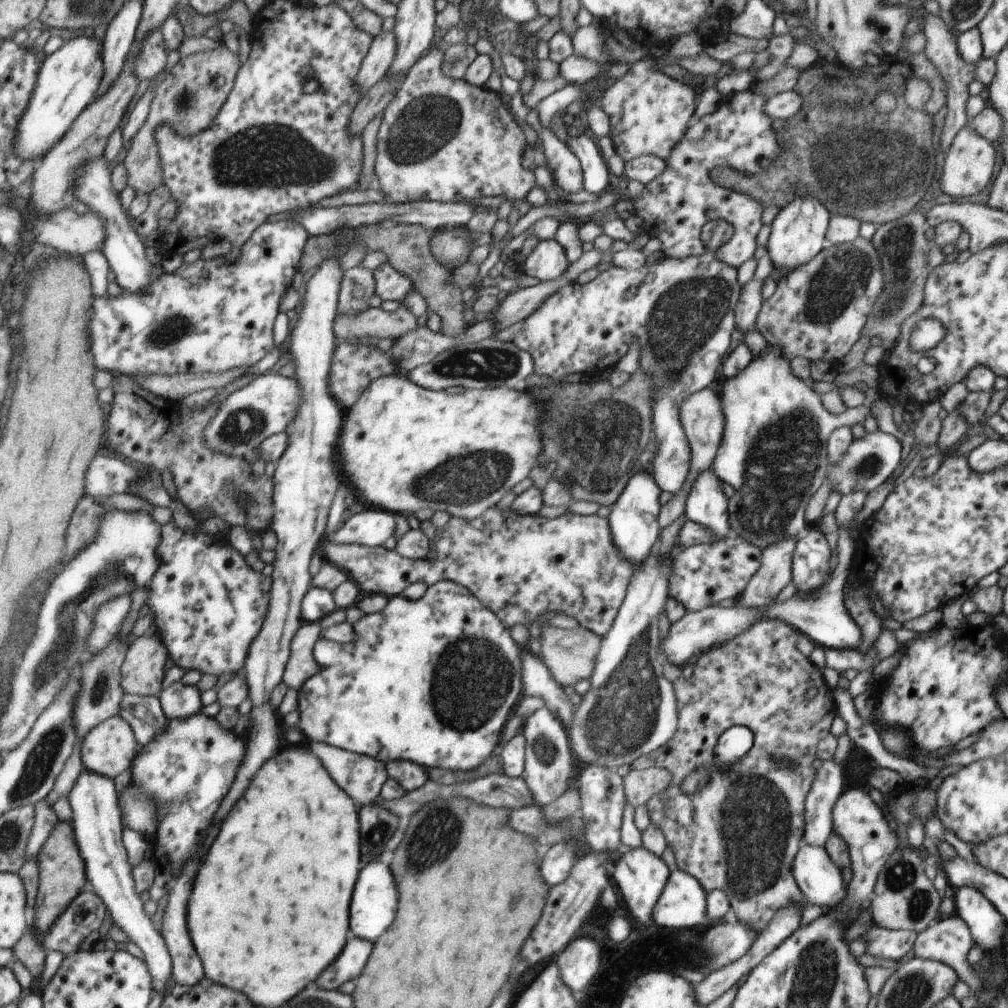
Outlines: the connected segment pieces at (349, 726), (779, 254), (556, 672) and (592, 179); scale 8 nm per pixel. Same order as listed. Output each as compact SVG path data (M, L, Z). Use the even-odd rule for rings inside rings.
M448 580L438 581L428 586L425 594L416 602L400 595L389 598L388 606L382 612L364 615L353 625L358 633L358 638L353 642L341 643L320 639L316 645L315 657L322 666L322 672L310 678L300 691L302 696L300 700L302 724L300 726L304 734L314 742L328 742L346 750L354 750L358 754L374 756L383 763L390 760L410 760L426 768L444 768L452 772L472 772L474 768L478 768L494 752L500 740L500 732L510 716L510 710L516 704L516 698L520 696L522 654L520 654L518 644L510 636L508 625L504 626L498 614L493 609L486 608L486 604L482 604L482 600L478 600L468 588Z
M800 194L792 203L781 208L771 223L772 228L765 244L773 268L794 270L794 268L804 267L814 256L820 254L824 248L822 244L824 244L828 220L830 220L826 207L817 198Z
M547 622L542 624L542 657L554 680L562 688L578 684L578 680L590 680L597 670L598 655L601 652L602 637L584 627L577 629L562 629L553 627Z
M578 134L576 137L569 136L564 144L576 153L582 164L583 188L598 195L609 190L610 170L607 160L604 160L600 147L594 144L592 138Z

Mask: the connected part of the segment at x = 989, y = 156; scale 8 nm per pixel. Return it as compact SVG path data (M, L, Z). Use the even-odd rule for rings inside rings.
M968 125L964 126L958 132L958 136L952 140L945 155L946 166L940 178L940 186L946 194L954 196L954 198L966 198L966 196L982 192L988 186L988 178L990 178L992 168L994 168L996 150L992 148L990 141L976 132L974 128L969 128Z

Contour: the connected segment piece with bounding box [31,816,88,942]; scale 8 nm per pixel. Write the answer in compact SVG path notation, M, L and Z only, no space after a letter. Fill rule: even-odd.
M60 816L55 829L49 836L41 850L38 851L40 862L40 892L36 902L36 915L31 918L34 928L42 942L46 942L46 936L50 934L58 920L70 910L74 900L83 893L83 888L88 884L88 872L86 860L82 858L80 846L76 838L72 836L74 823L66 822L65 816Z

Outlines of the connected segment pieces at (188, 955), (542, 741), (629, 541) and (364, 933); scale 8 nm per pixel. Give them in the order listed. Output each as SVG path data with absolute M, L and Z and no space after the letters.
M200 854L194 856L194 860L190 860L190 866L182 870L182 876L175 880L172 884L170 894L170 906L166 908L166 914L164 914L164 938L170 947L174 960L175 980L177 983L186 984L186 986L198 986L204 978L206 978L205 964L196 950L196 945L192 942L192 936L190 936L190 929L188 928L188 906L190 906L190 898L194 894L194 884L196 884L196 878L201 870Z
M542 707L525 718L521 732L526 738L526 770L522 778L528 784L532 796L540 802L540 806L548 806L558 800L560 794L565 794L570 776L574 772L566 730L551 709Z
M641 470L638 472L638 476L630 479L626 490L622 492L618 502L613 504L608 516L618 552L622 552L622 556L626 556L626 560L630 560L633 568L640 568L644 564L644 560L650 556L650 552L652 552L652 548L660 536L660 526L658 526L660 489L661 486L653 474Z
M378 859L370 862L362 870L362 880L358 880L358 892L354 894L354 912L352 912L354 932L364 940L374 940L376 944L376 940L394 922L396 904L398 904L398 892L396 892L396 884L390 874L390 868Z

